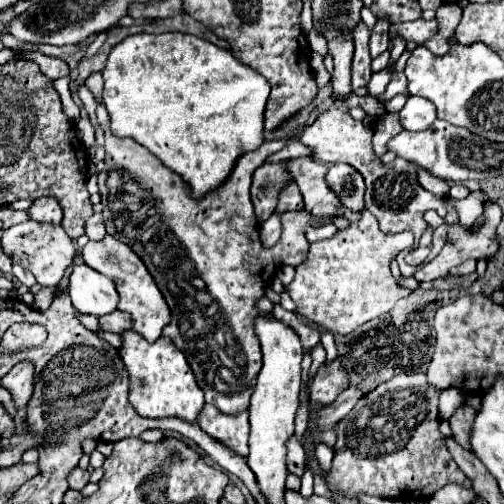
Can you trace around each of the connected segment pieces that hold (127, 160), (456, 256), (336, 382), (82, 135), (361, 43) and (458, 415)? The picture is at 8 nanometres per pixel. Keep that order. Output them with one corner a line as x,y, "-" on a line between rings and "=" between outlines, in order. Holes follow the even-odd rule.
98,104
96,120
106,134
106,144
104,144
106,158
104,158
104,162
110,166
110,170
114,170
110,174
110,178
108,178
107,172
100,172
97,175
102,204
104,204
104,224
106,224
108,234
114,234
120,242
128,244
132,250
136,250
138,256
142,256
142,262
146,264
156,286
164,294
166,304
172,310
172,320
168,326
164,326
162,334
166,338
170,338
176,344
176,348
186,356
186,360
196,376
198,386
206,394
206,402
214,404
218,410
222,410
226,414
236,414
236,412
246,410
252,388
256,384
256,376
262,368
260,342
258,342
254,328
252,328
252,318
258,316
254,302
260,296
264,296
264,286
272,280
272,276
278,268
282,268
286,264
298,266
306,258
310,244
304,233
305,227
311,226
313,220
328,220
328,218
314,216
305,209
282,212
280,214
280,222
282,222
280,240
268,250
264,250
260,244
258,228
254,224
252,202
250,202
252,172
266,160
266,156
282,150
294,138
264,140
260,148
256,148
252,152
244,152
238,158
236,166
232,168
230,176
220,184
220,188
208,192
202,198
192,198
190,186
176,172
172,172
170,168
160,164
160,160
156,156
152,156
144,146
140,146
134,138
112,136
110,118
104,104
-
114,198
128,198
130,202
136,202
136,198
144,198
148,202
138,200
136,204
132,204
128,208
128,204
124,204
124,202
118,204
=
486,200
484,202
484,222
480,226
462,226
462,224
450,224
448,226
448,238
446,238
446,244
442,248
442,252
430,260
428,264
420,264
418,270
414,272
414,278
418,282
432,282
436,278
442,278
448,274
448,270
452,266
458,266
462,264
464,260
480,260
480,258
486,258
490,260
496,252
498,252
498,240
496,240
496,228
502,220
502,208
498,206
496,200
=
334,360
330,366
322,366
314,376
310,386
310,400
330,404
344,388
348,388
348,378
340,368
340,362
=
80,118
80,122
75,125
76,137
82,140
86,146
94,144
94,126
88,118
=
360,22
356,32
354,32
354,58
352,58
352,90
366,86
370,82
372,70
370,62
372,58
368,56
368,30
=
462,404
460,408
456,408
456,412
450,416
450,428
452,428
452,436
464,444
468,448
468,428
472,426
474,420
474,408
468,404

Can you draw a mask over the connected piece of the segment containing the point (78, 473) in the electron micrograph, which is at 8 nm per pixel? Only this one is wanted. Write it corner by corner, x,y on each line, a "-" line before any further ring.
76,466
70,474
68,474
68,484
72,490
82,490
86,484
88,484
88,478
90,478
90,472
88,470
82,470
80,466

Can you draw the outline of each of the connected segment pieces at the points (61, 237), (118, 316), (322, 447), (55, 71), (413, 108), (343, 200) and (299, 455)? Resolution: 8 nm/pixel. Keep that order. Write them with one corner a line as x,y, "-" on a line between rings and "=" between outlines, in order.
28,220
4,230
2,250
14,264
20,264
22,268
30,270
34,278
38,280
38,284
42,286
58,286
64,276
64,270
72,266
72,258
76,254
76,246
68,238
68,234
62,230
62,226
44,224
36,220
=
114,310
110,314
104,314
98,318
100,322
100,328
102,330
108,330
108,332
114,332
114,334
120,334
124,330
130,330
130,316
126,312
120,312
120,310
=
320,442
318,446
316,446
316,458
318,458
318,462
324,462
324,468
328,468
330,466
330,460
332,460
332,448
328,446
328,444
324,444
324,442
=
22,52
22,58
34,60
34,62
40,66
40,70
42,70
48,78
52,78
52,80
70,74
70,68
68,68
68,64
66,64
64,60
50,58
50,56
44,56
44,54
40,54
40,52
=
410,96
404,108
398,112
398,116
400,116
400,124
406,130
424,130
430,128
432,122
436,120
436,108
430,100
=
334,164
326,174
326,182
338,196
340,204
352,212
364,212
364,178
360,172
348,164
=
290,436
288,442
286,442
286,450
288,450
288,470
294,472
296,476
302,476
302,470
304,470
304,462
306,462
306,454
304,454
304,448
298,440
298,436

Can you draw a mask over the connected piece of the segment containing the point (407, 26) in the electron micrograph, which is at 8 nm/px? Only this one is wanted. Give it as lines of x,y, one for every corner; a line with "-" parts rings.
414,20
414,22
404,22
404,24
392,24
390,30
388,30
388,36
390,40
394,38
402,38
404,42
416,42
416,44
424,44
428,38
432,38
438,30
438,22
432,20

